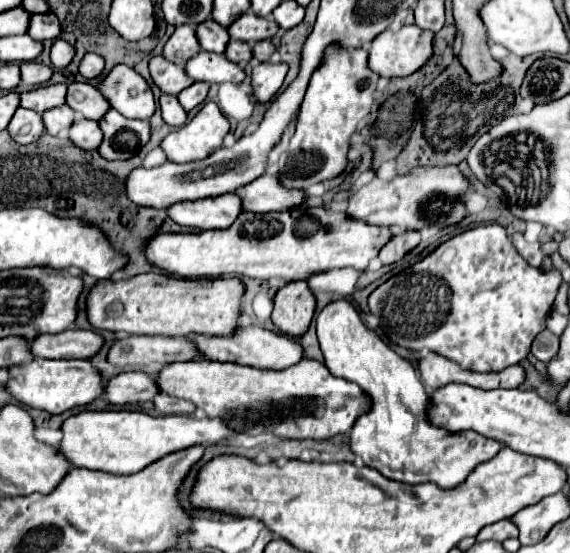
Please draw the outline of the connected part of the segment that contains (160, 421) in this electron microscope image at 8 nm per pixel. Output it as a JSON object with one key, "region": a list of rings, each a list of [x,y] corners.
{"region":[[[105,410],[105,412],[79,412],[61,424],[63,438],[59,454],[79,468],[103,470],[111,474],[137,474],[151,462],[167,456],[169,452],[183,450],[195,444],[219,444],[233,434],[219,418],[195,420],[191,416],[159,416],[153,418],[145,412]]]}

